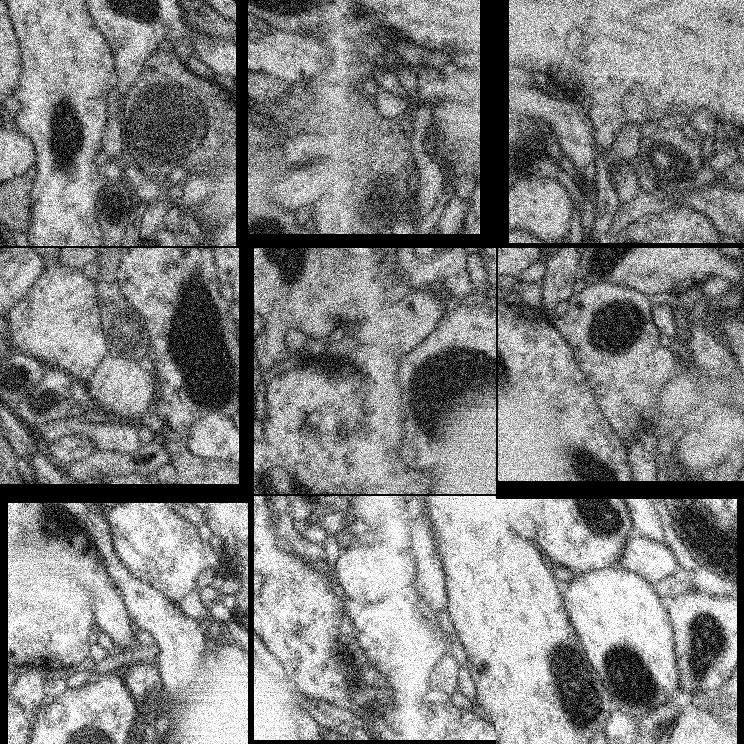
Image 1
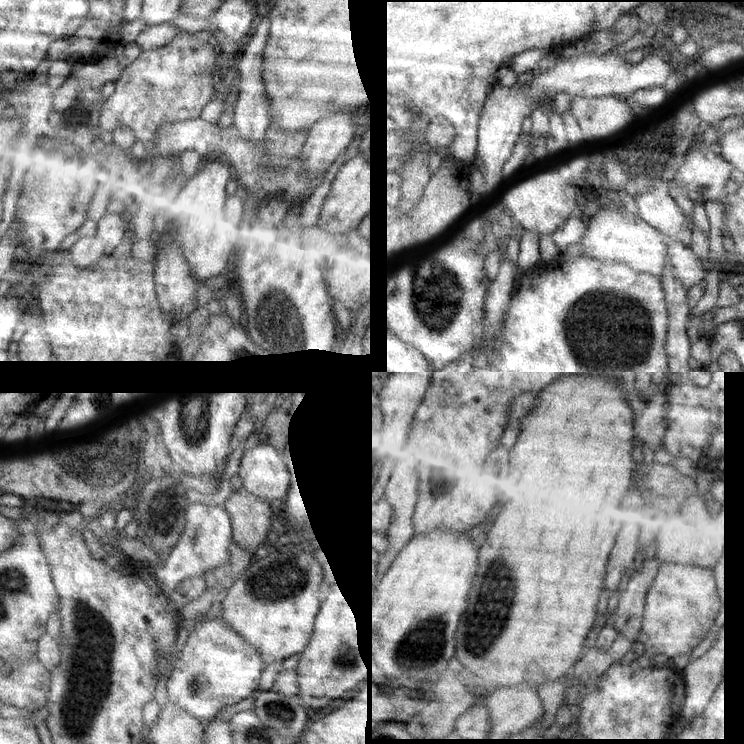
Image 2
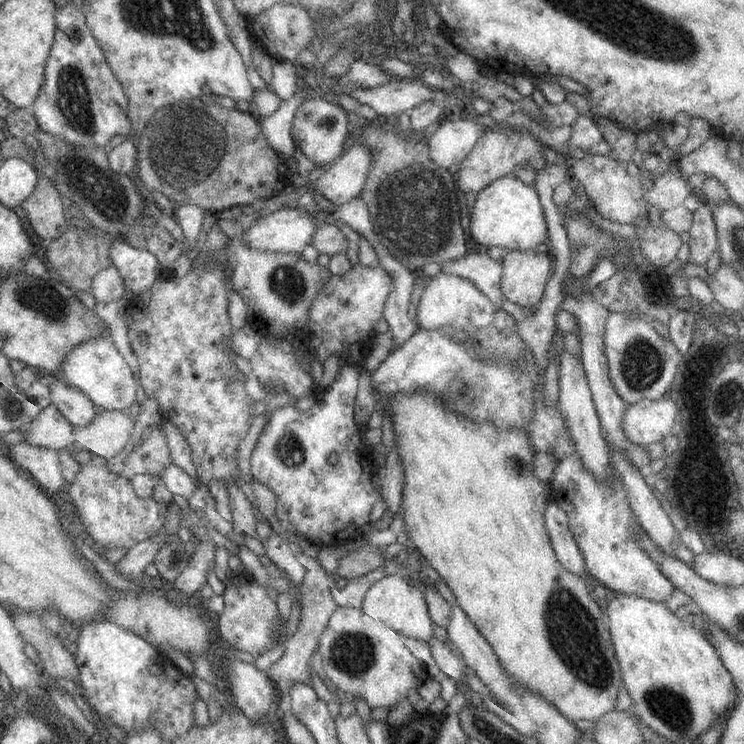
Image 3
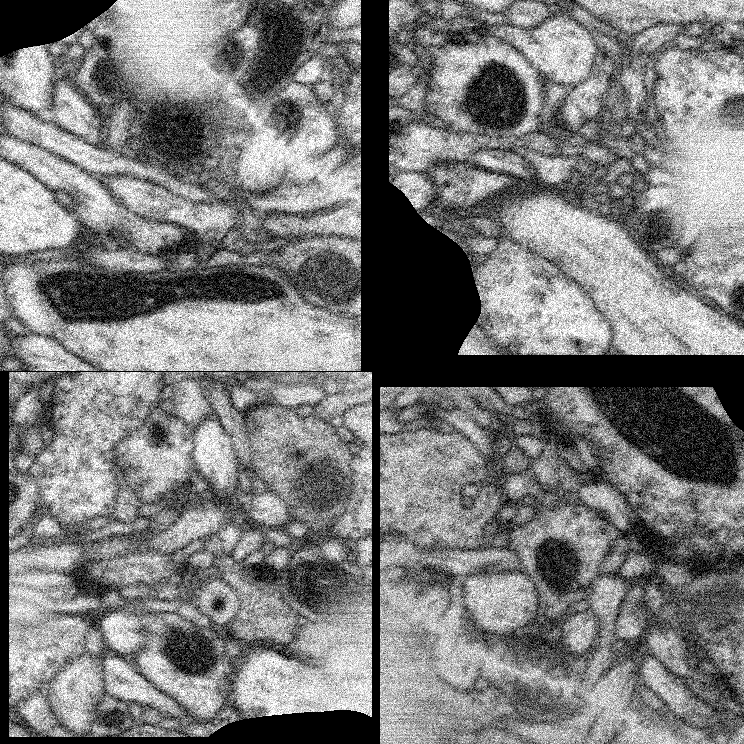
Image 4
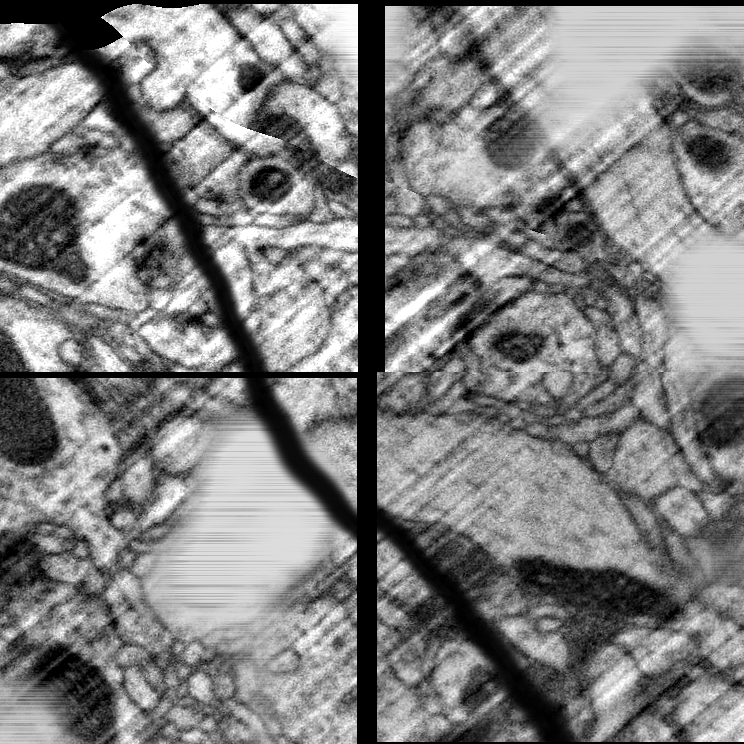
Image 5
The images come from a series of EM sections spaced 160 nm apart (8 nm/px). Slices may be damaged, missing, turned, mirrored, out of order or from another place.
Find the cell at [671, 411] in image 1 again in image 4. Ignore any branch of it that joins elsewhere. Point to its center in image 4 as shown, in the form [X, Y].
[260, 165]

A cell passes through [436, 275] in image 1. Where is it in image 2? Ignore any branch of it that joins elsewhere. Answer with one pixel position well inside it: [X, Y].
[656, 207]

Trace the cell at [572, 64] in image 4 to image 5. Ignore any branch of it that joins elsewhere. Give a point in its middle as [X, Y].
[646, 462]

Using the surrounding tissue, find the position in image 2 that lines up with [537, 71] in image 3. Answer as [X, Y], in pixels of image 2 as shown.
[527, 48]

